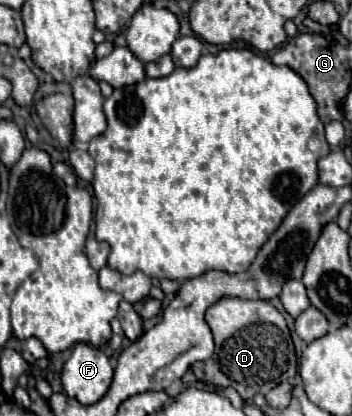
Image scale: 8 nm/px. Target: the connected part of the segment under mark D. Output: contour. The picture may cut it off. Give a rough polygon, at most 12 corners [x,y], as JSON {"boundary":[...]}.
{"boundary":[[223,296],[207,308],[215,352],[199,380],[245,400],[297,374],[271,302]]}

